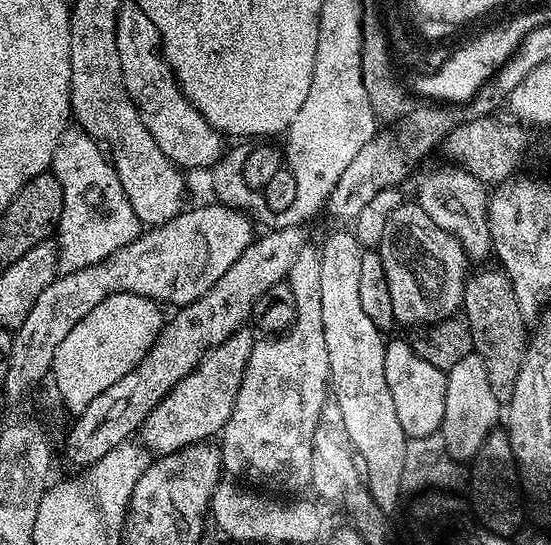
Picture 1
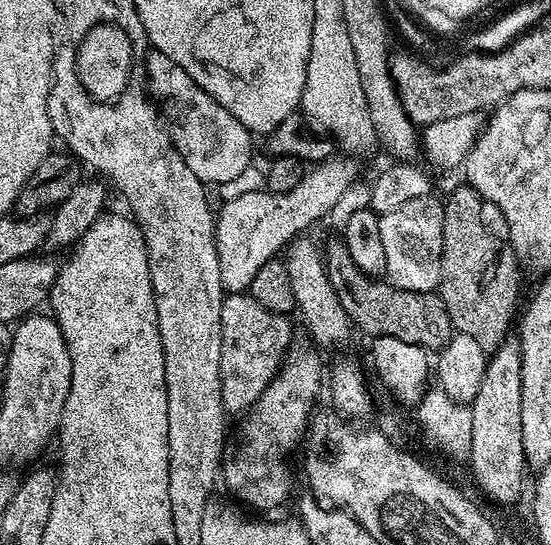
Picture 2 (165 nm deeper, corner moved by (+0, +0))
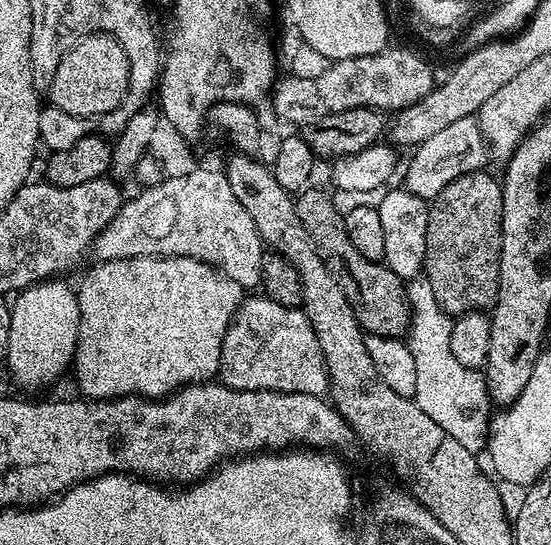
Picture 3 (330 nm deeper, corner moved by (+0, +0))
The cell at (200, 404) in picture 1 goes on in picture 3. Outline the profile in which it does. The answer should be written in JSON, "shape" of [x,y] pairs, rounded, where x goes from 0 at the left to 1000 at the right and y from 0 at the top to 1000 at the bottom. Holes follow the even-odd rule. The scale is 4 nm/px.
{"shape":[[[477,539],[465,541],[459,550],[450,547],[437,556],[428,582],[410,606],[397,695],[425,716],[490,716],[588,727],[599,712],[592,657],[584,650],[584,635],[577,635],[577,613],[570,613],[570,598],[563,598],[557,576],[544,565],[505,561],[505,554],[488,550]]]}

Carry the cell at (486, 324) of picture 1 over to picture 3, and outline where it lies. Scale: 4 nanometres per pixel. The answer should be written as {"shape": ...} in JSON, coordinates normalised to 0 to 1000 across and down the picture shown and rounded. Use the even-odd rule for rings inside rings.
{"shape":[[[886,312],[848,316],[809,341],[782,369],[773,415],[768,505],[815,580],[891,567],[907,530],[911,473],[911,363],[915,347]]]}

